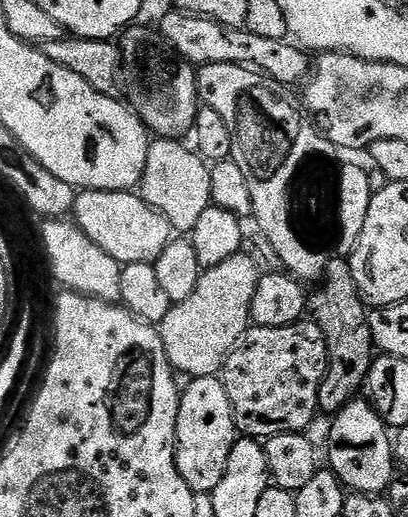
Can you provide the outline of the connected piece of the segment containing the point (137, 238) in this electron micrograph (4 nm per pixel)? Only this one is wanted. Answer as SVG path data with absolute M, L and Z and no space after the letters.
M110 190L77 191L74 223L81 228L110 258L114 258L121 266L134 262L155 264L158 254L166 250L166 246L174 238L174 229L162 214L158 214L135 191L111 192Z

